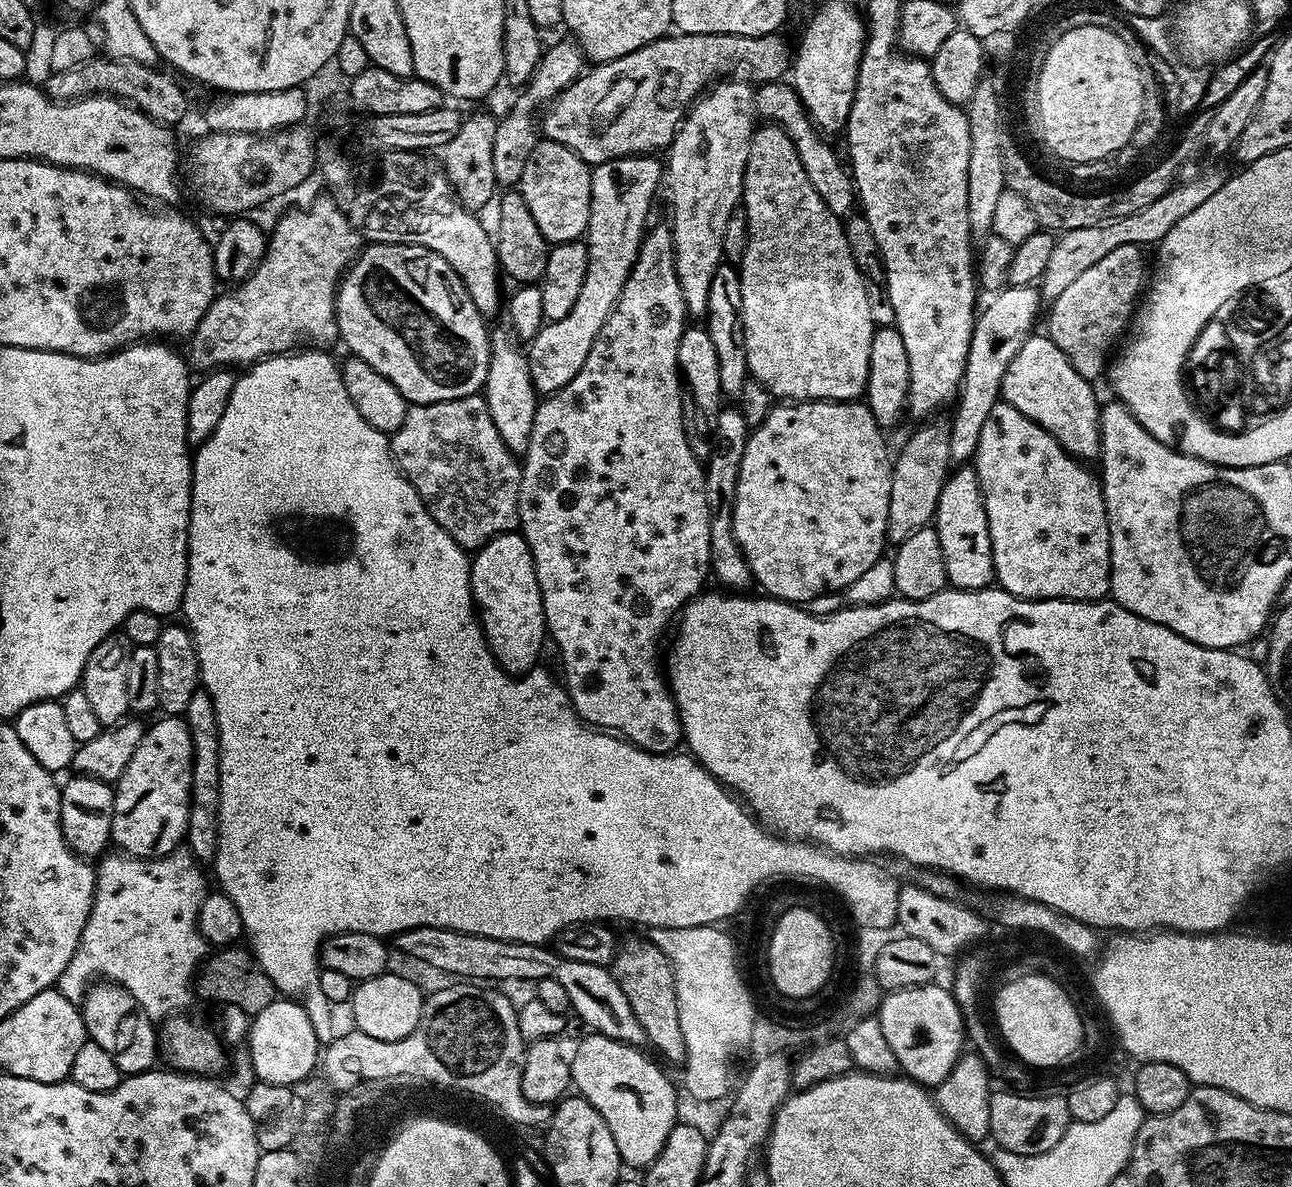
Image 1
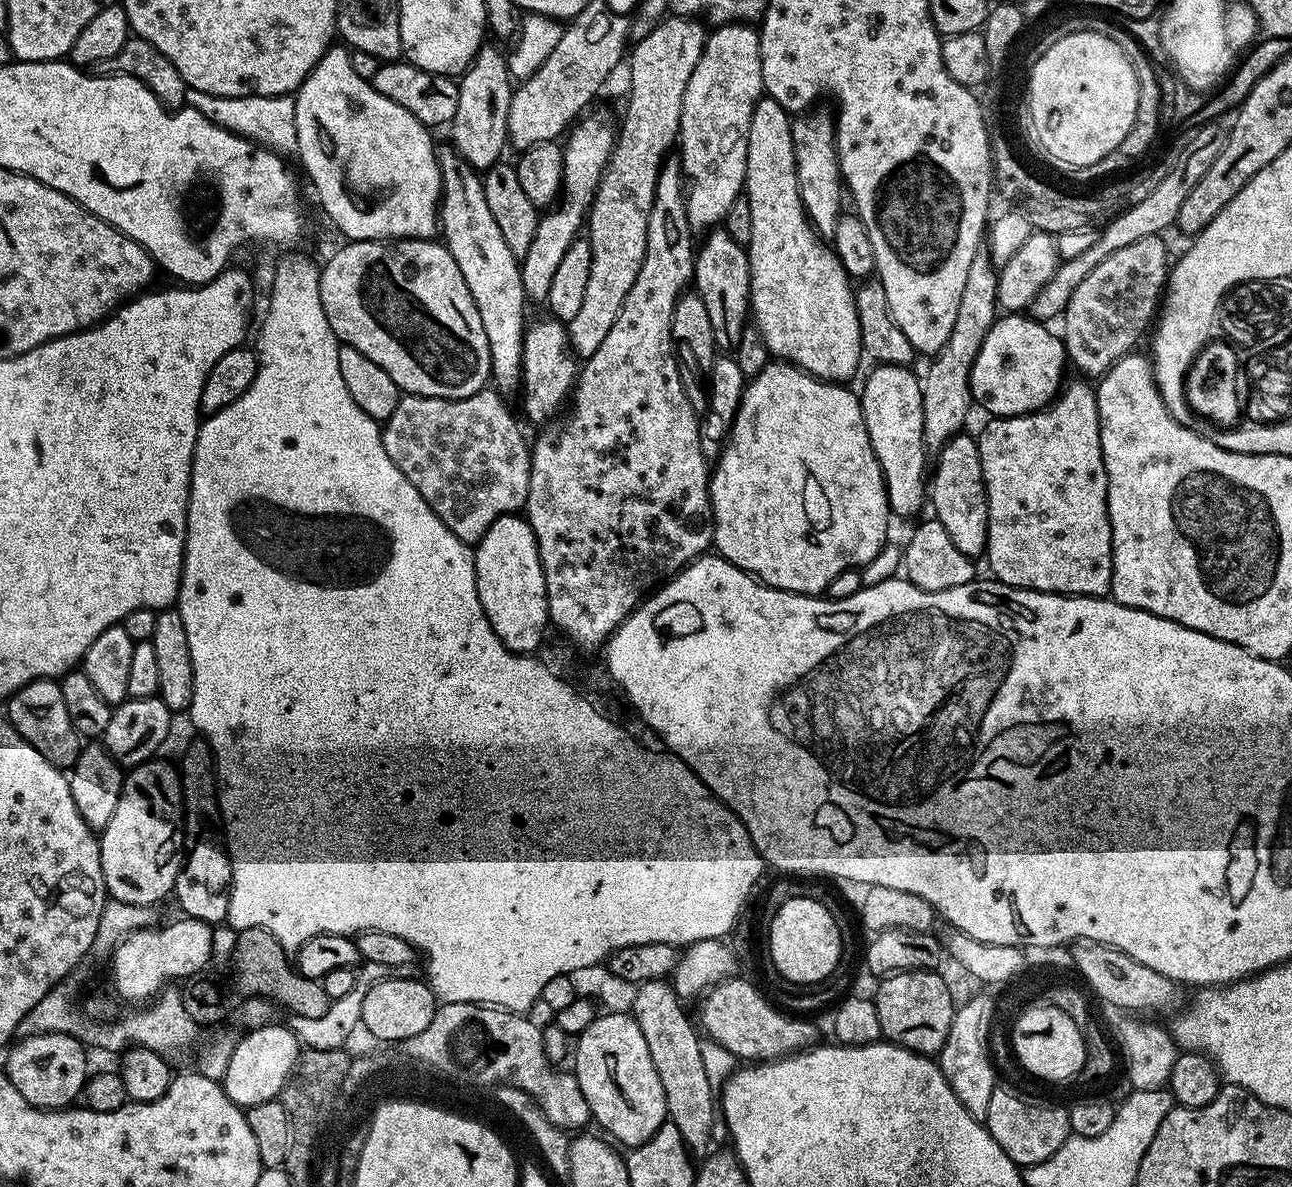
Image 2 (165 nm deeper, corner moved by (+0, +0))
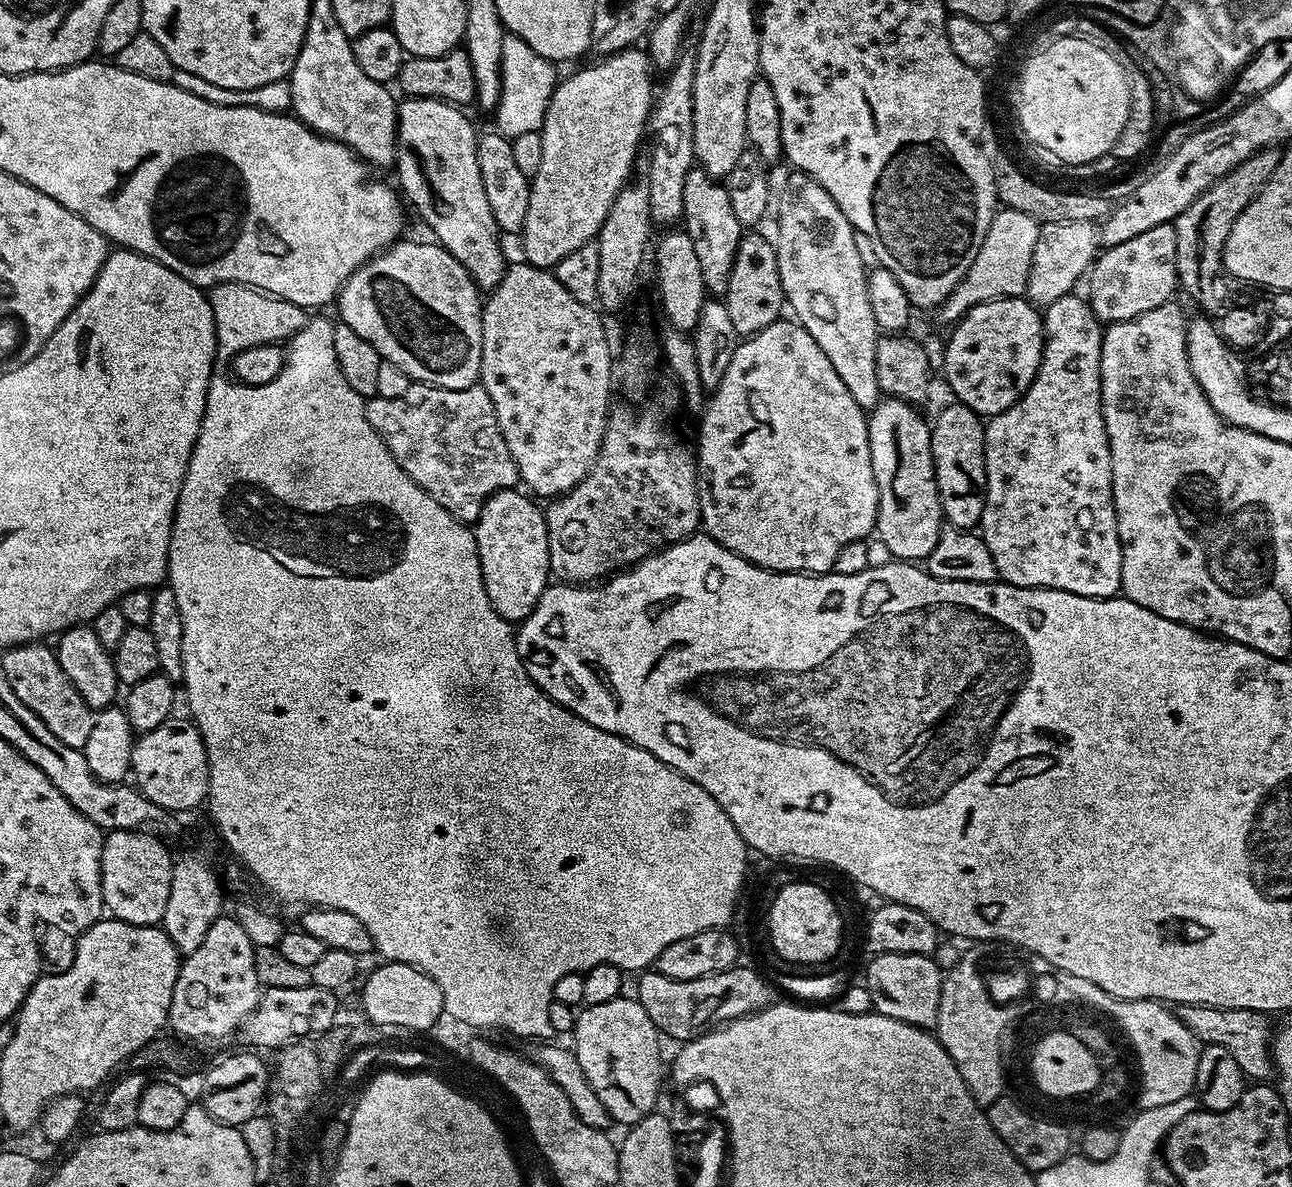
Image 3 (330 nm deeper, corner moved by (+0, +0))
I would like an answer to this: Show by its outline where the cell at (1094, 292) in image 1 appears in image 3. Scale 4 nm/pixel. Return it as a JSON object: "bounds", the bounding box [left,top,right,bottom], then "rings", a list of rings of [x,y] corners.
{"bounds":[1086,223,1178,325],"rings":[[[1175,223],[1154,226],[1154,230],[1138,234],[1138,238],[1122,242],[1122,246],[1104,248],[1093,260],[1086,276],[1086,299],[1097,320],[1105,325],[1117,324],[1138,314],[1146,314],[1146,310],[1154,310],[1154,306],[1169,303],[1173,299],[1172,291],[1178,288],[1177,250]]]}

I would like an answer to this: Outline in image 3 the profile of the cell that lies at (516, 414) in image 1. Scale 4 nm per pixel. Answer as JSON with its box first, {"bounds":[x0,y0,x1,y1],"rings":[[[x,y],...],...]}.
{"bounds":[394,98,506,290],"rings":[[[404,98],[396,110],[396,162],[394,173],[400,179],[398,188],[406,197],[407,203],[416,207],[416,212],[432,227],[435,243],[445,248],[461,266],[472,275],[477,288],[491,290],[498,286],[504,277],[506,261],[504,248],[500,245],[502,233],[494,222],[490,202],[486,202],[486,189],[482,187],[482,173],[478,170],[475,128],[461,109],[445,100],[430,98]]]}

